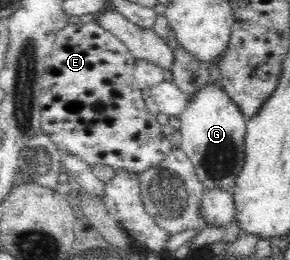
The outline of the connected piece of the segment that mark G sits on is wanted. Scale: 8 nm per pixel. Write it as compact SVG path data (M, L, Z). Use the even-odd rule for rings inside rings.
M209 83L193 94L187 108L179 116L181 141L179 147L195 165L196 175L206 190L220 188L232 191L244 163L247 120L240 108L225 92L221 83Z

